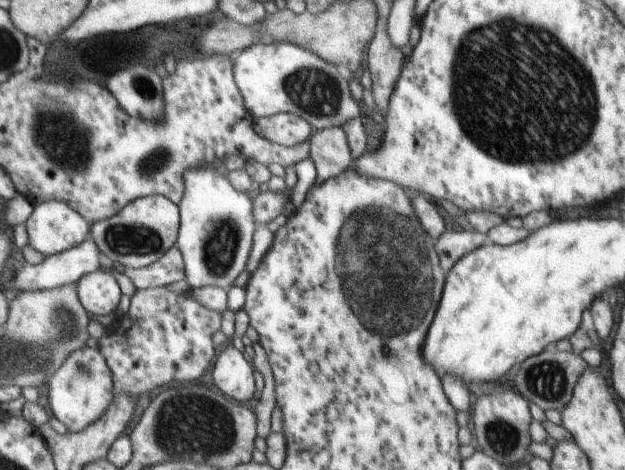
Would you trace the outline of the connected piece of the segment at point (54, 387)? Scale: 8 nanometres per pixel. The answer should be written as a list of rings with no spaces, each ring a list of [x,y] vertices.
[[[84,346],[70,353],[58,372],[54,372],[47,381],[50,408],[70,434],[82,432],[86,426],[94,424],[100,416],[104,416],[114,400],[112,375],[104,358],[98,348]]]

